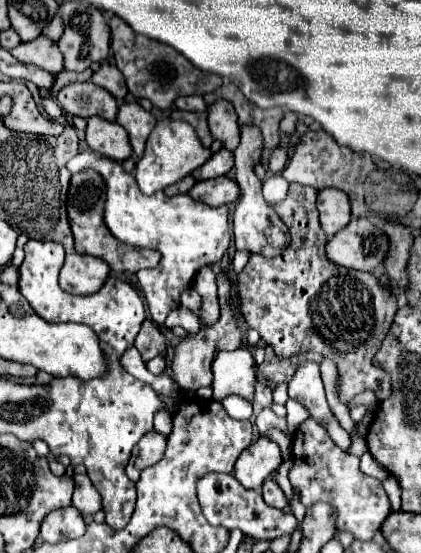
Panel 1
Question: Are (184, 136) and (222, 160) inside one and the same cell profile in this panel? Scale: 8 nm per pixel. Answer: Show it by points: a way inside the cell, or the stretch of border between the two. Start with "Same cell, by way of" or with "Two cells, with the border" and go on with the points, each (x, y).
Two cells, with the border (191, 175), (191, 173), (194, 170), (196, 170), (196, 168), (199, 168), (205, 161), (208, 161), (208, 158), (211, 157), (211, 154)

